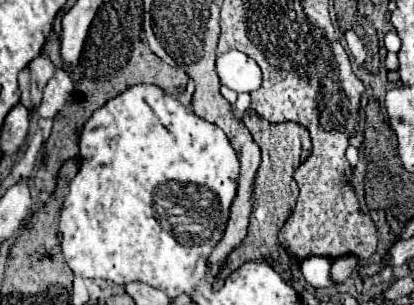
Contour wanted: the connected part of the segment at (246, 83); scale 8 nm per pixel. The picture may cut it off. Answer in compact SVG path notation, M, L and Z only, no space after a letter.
M228 51L216 59L216 71L222 85L236 93L252 93L262 85L262 71L258 63L242 51Z

